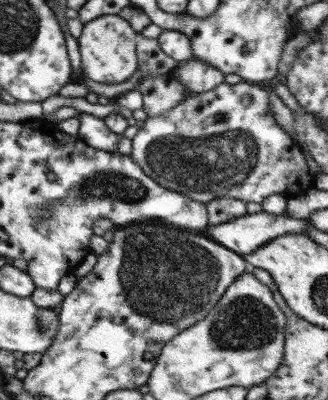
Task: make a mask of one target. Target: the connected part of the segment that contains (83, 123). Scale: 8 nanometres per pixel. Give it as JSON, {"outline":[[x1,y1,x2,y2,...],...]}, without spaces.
{"outline":[[87,113,78,114,77,137,84,144,104,152,117,152,117,141,122,137,110,132,102,119,94,118]]}

